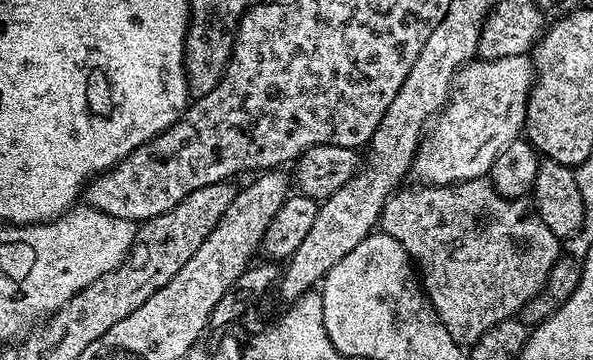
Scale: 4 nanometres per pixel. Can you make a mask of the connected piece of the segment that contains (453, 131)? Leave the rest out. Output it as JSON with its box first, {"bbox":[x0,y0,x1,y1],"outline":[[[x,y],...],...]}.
{"bbox":[411,55,535,185],"outline":[[[511,55],[498,61],[474,59],[464,65],[457,72],[455,88],[450,92],[445,108],[437,114],[431,128],[422,136],[417,146],[411,166],[412,176],[417,176],[421,185],[454,185],[460,181],[485,177],[491,163],[495,163],[495,155],[499,155],[499,151],[503,151],[507,143],[522,136],[529,93],[533,90],[534,80],[535,70],[528,56]]]}

